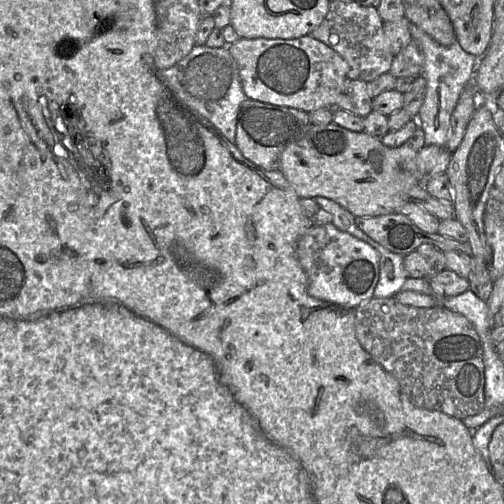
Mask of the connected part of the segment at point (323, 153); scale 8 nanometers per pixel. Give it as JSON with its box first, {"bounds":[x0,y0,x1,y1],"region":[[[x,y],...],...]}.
{"bounds":[279,122,425,217],"region":[[[331,122],[328,125],[311,125],[305,135],[289,144],[281,153],[279,170],[300,198],[325,197],[348,210],[355,217],[375,217],[399,213],[409,201],[409,190],[422,185],[417,167],[417,156],[425,146],[425,134],[417,127],[413,135],[401,146],[385,146],[380,138],[366,132],[355,132]]]}

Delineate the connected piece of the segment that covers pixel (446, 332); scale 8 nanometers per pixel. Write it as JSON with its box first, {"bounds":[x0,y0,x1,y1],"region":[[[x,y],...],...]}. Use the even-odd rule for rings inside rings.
{"bounds":[355,297,484,421],"region":[[[373,297],[355,308],[355,331],[362,348],[399,382],[417,407],[440,411],[461,421],[484,409],[483,347],[474,326],[463,315],[442,305],[418,308],[401,304],[395,297]]]}

